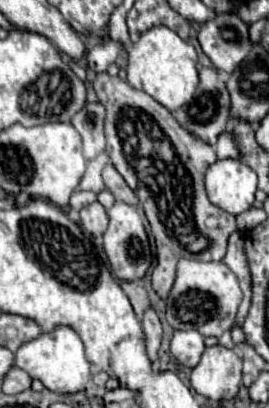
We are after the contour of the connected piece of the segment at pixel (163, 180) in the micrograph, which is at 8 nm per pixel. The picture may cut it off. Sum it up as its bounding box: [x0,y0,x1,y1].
[94,72,238,298]

